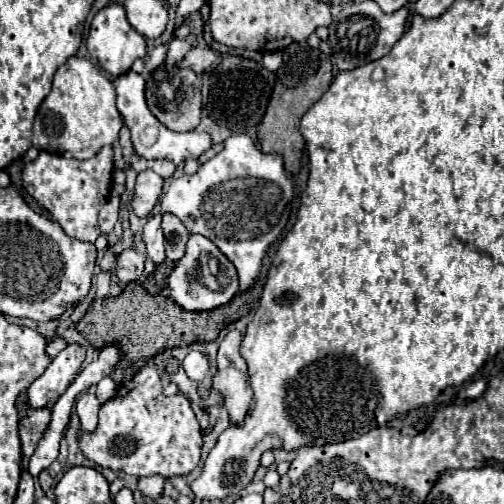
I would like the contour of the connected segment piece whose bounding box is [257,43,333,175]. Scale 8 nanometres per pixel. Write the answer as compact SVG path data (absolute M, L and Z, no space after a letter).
M291 43L283 49L283 65L277 71L275 91L271 93L267 111L257 127L257 139L263 153L283 155L285 171L289 175L299 173L301 153L305 147L303 135L299 133L299 121L305 115L305 111L313 107L315 101L319 101L321 95L329 89L331 81L331 61L325 53L321 53L319 49L311 49L307 43Z

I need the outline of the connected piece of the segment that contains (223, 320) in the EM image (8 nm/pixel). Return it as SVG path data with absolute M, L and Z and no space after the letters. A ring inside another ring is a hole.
M265 273L261 275L259 283L255 287L251 287L245 293L237 293L231 303L217 307L213 311L185 311L181 309L171 297L167 295L149 295L139 283L127 283L123 293L119 297L105 297L105 299L95 299L85 317L77 323L77 331L95 347L95 349L103 349L109 343L119 347L121 351L121 361L113 367L113 379L117 385L133 379L139 369L153 359L157 353L161 353L161 349L173 349L173 347L183 347L183 345L191 345L191 343L209 343L213 339L217 339L219 331L223 327L227 327L229 323L235 323L237 319L241 319L243 315L247 315L251 309L257 307L257 297L261 293L263 287L263 279Z

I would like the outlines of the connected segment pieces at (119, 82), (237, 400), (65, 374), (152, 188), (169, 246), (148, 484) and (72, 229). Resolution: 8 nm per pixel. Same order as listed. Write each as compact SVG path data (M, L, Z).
M129 71L121 77L117 77L113 81L113 87L117 93L117 109L123 115L125 125L131 129L131 143L133 143L133 149L139 157L143 157L143 159L169 159L177 165L185 159L199 157L203 151L207 151L211 147L211 137L207 133L197 133L197 131L175 133L175 131L169 131L163 123L159 123L159 119L147 107L145 79L139 73Z
M237 329L225 335L225 339L219 345L217 371L213 373L213 383L211 383L211 389L223 397L231 423L237 425L243 423L243 417L247 415L253 399L253 391L247 381L249 379L247 363L239 353L241 339L243 335Z
M67 345L67 347L47 365L45 373L29 385L29 389L27 389L27 405L29 405L31 409L45 409L45 407L49 409L49 407L57 401L57 397L63 395L65 389L71 385L71 381L77 377L77 373L81 371L83 361L85 361L85 349L83 349L81 345Z
M141 171L135 181L135 195L131 201L131 209L137 217L149 217L155 203L161 197L163 179L153 171Z
M165 213L161 221L163 233L165 233L165 249L167 249L167 259L169 261L179 261L185 255L185 245L189 239L189 231L185 225L179 221L179 217Z
M151 475L151 477L139 477L139 491L147 495L149 499L159 499L163 493L163 475Z
M111 145L103 147L95 157L85 161L65 159L65 157L41 151L35 161L25 165L23 187L43 209L51 213L55 221L61 223L61 227L69 237L93 243L99 237L97 213L107 203L107 195L111 189L111 173L113 173Z

